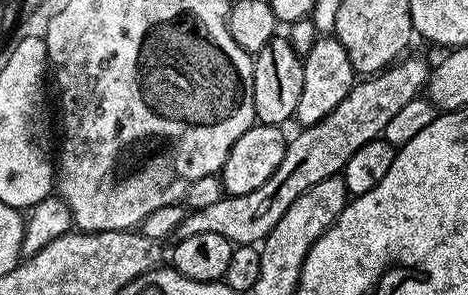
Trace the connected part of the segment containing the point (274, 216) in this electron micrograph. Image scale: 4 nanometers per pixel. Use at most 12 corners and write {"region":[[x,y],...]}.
{"region":[[406,58],[356,81],[288,141],[261,188],[188,212],[180,242],[217,232],[262,243],[302,193],[342,175],[424,93],[432,67]]}

